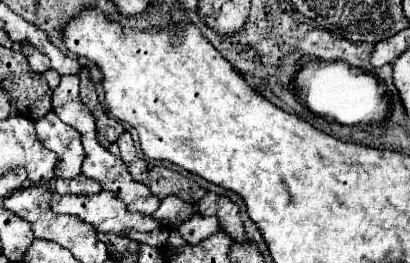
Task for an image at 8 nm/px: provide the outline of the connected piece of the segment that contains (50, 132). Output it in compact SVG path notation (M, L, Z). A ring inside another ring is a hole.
M48 113L44 119L34 121L34 125L38 131L38 139L44 141L44 147L60 155L60 165L56 167L58 177L78 177L84 159L80 133L62 123L56 113Z

